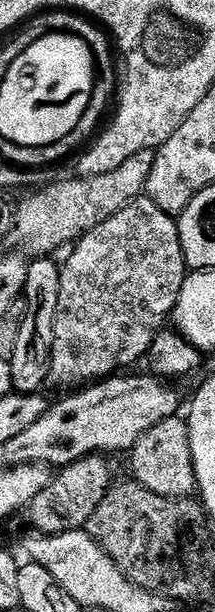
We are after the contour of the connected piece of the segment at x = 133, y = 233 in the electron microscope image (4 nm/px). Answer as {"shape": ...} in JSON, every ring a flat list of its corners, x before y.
{"shape":[[148,196,136,198,127,208,115,212,111,220,103,220,99,228,91,228,83,237,78,238,75,245,68,251,69,259,61,266,61,279,59,280,59,312,55,312,55,344,51,352,51,368,49,369,49,382,57,386,73,386,69,388,84,388,92,383,112,378,118,372,128,371,137,361,148,355,155,336,166,329,167,323,172,319,173,309,179,300,179,292,185,283,187,267,183,248,181,247,181,228,178,219,172,214,163,212]]}

